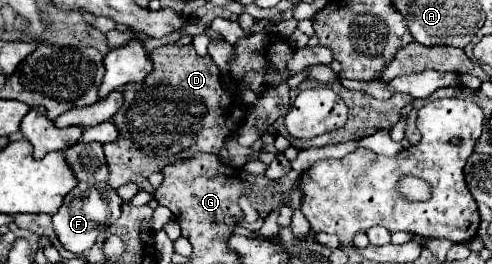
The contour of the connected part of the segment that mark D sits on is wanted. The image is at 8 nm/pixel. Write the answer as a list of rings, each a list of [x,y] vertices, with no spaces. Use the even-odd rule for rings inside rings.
[[[173,44],[161,46],[149,54],[153,62],[153,70],[145,76],[143,82],[127,84],[123,86],[123,106],[121,110],[113,116],[113,124],[119,130],[119,138],[111,144],[105,144],[105,158],[109,166],[109,186],[119,188],[123,184],[135,182],[140,191],[150,192],[155,195],[156,189],[149,184],[148,177],[151,172],[157,172],[163,168],[163,164],[173,164],[183,158],[191,158],[197,152],[207,152],[207,154],[217,154],[219,148],[223,146],[227,132],[221,130],[221,126],[227,126],[227,106],[229,106],[229,126],[233,120],[245,118],[245,106],[241,104],[235,94],[227,92],[221,82],[221,72],[215,66],[211,58],[201,58],[197,56],[193,46],[183,46],[177,48]]]

